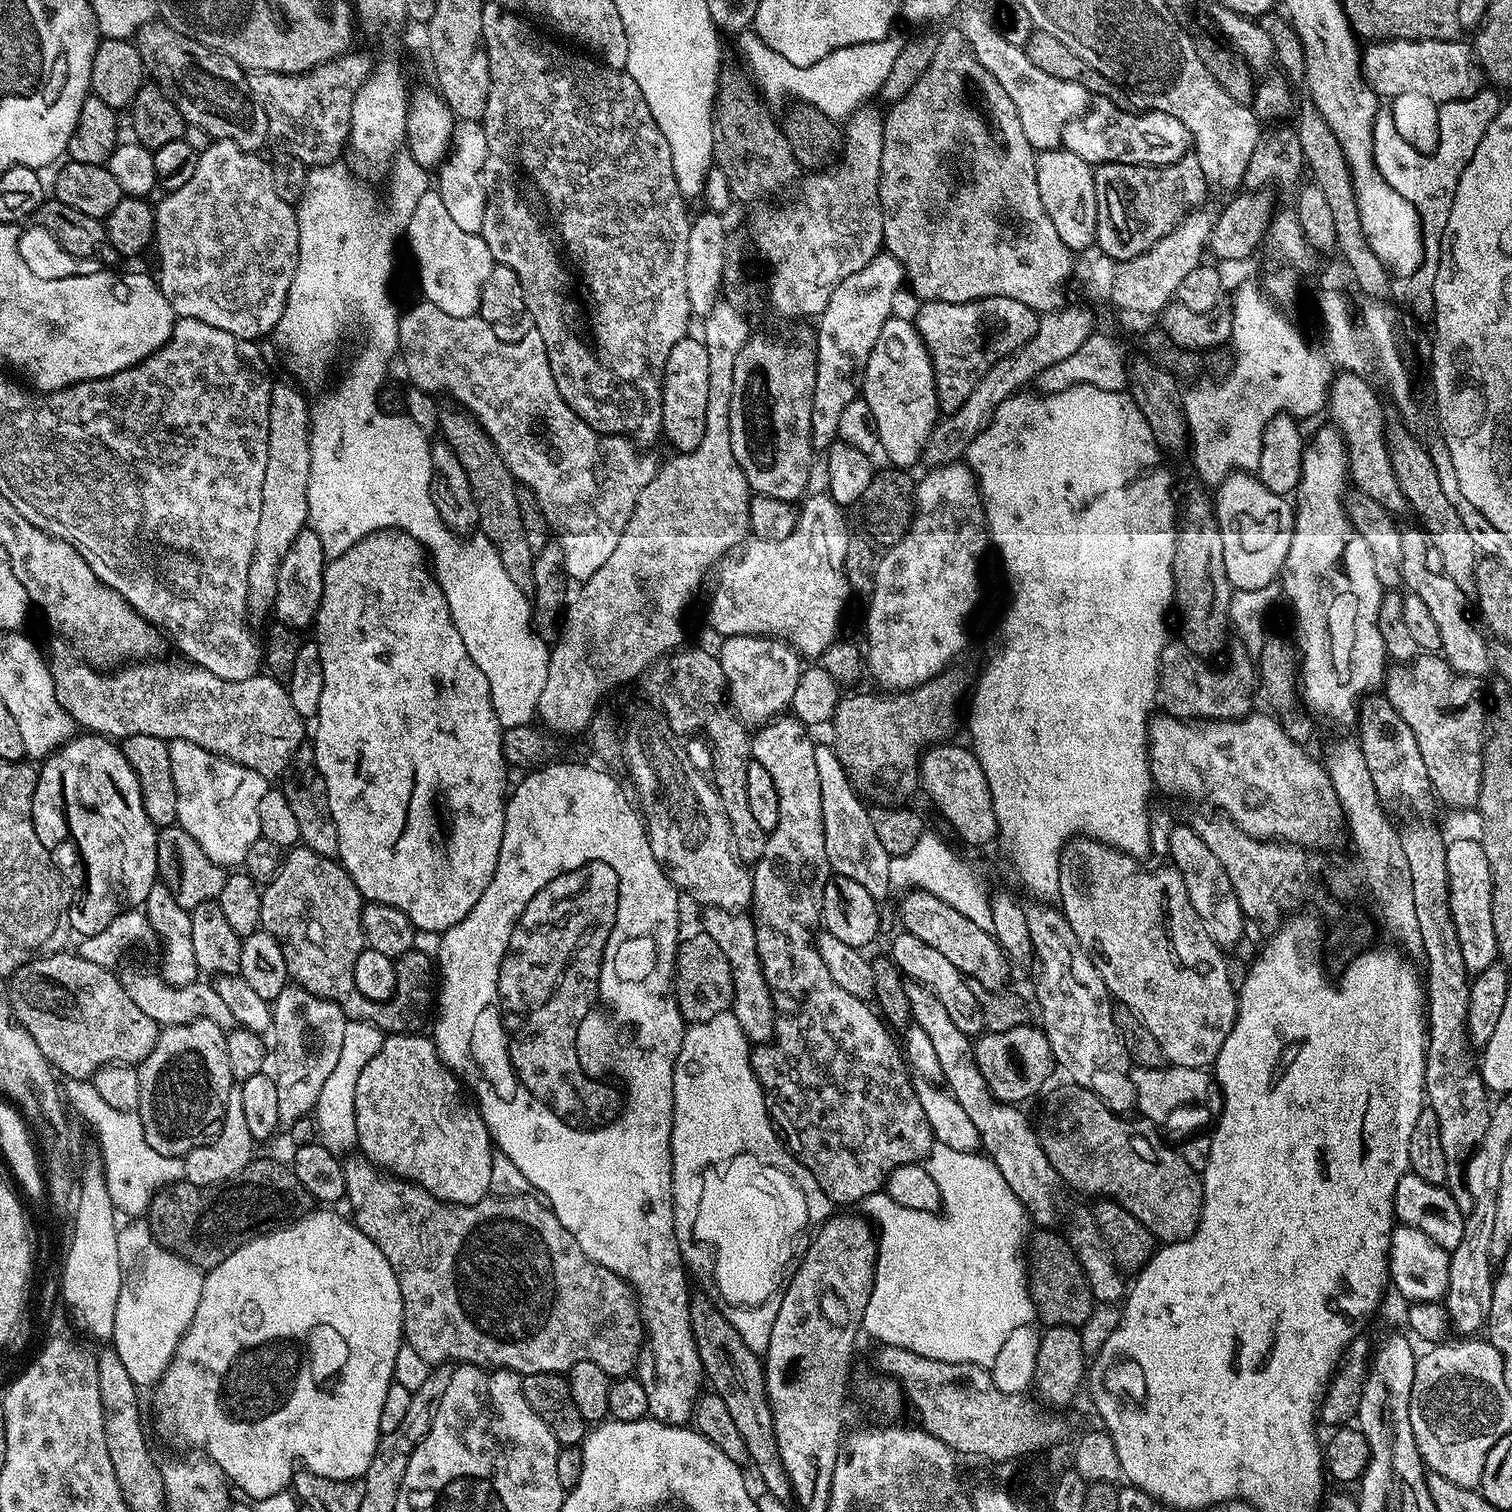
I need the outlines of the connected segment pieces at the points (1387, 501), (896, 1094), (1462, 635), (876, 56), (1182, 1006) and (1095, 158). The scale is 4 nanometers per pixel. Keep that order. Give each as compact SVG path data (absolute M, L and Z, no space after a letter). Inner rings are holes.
M1350 371L1343 373L1341 380L1332 384L1328 392L1328 416L1346 449L1346 468L1352 472L1352 480L1356 483L1355 491L1361 496L1369 496L1378 502L1389 514L1398 511L1407 513L1409 506L1402 490L1398 486L1398 478L1394 478L1394 470L1390 466L1388 447L1384 444L1384 417L1378 408L1378 400L1364 376Z
M784 714L761 727L750 740L752 746L751 759L762 762L762 766L766 766L766 770L770 770L770 778L774 778L774 790L778 790L778 826L768 833L764 857L756 862L750 872L752 878L750 915L752 924L756 927L756 949L758 950L764 982L770 995L772 995L772 1005L776 1008L777 1018L774 1023L776 1041L773 1044L768 1044L769 1042L757 1043L751 1049L750 1057L752 1070L764 1091L768 1114L772 1117L773 1125L778 1129L788 1151L796 1157L799 1164L806 1166L806 1170L810 1170L814 1174L818 1186L826 1193L833 1205L854 1204L856 1206L866 1199L868 1195L881 1191L887 1185L889 1177L899 1171L900 1168L904 1168L908 1164L920 1164L927 1161L934 1147L934 1137L930 1122L926 1118L926 1112L922 1108L922 1102L919 1101L917 1085L912 1084L914 1076L906 1063L905 1053L902 1051L901 1045L900 1048L896 1045L897 1037L893 1035L871 1003L854 998L854 994L842 990L842 986L838 986L838 982L834 982L833 975L826 968L824 955L821 954L818 947L818 929L822 924L820 911L822 910L824 887L828 881L830 869L826 854L826 837L823 834L822 795L818 780L817 763L815 762L816 744L804 737L804 731L806 731L806 728L801 721L791 715Z
M1423 531L1400 532L1400 562L1398 573L1400 580L1405 584L1411 595L1422 598L1430 609L1430 614L1434 617L1434 622L1438 625L1440 635L1440 648L1444 658L1448 661L1458 674L1465 676L1481 677L1482 672L1489 671L1490 657L1488 654L1488 644L1480 637L1479 632L1468 621L1468 616L1464 613L1464 606L1468 604L1458 586L1450 582L1450 578L1444 575L1443 571L1434 569L1428 565L1428 552L1430 556L1430 541Z
M889 34L881 40L854 44L834 50L826 58L822 58L809 68L799 68L786 58L782 58L774 50L770 50L758 38L751 38L746 44L746 52L752 59L752 66L758 72L772 72L772 76L780 84L785 84L795 97L808 101L818 108L822 114L831 117L847 117L857 109L862 92L876 92L881 89L889 74L894 60L898 57L906 43L905 37Z
M1095 842L1071 843L1060 857L1059 907L1102 974L1105 989L1113 997L1120 996L1116 997L1119 1003L1125 1004L1158 1038L1165 1061L1178 1067L1207 1069L1215 1065L1222 1042L1226 1042L1236 1021L1238 992L1228 973L1225 953L1207 933L1175 868L1139 868L1136 864L1133 857Z
M1103 98L1091 101L1083 117L1065 129L1065 147L1093 166L1098 164L1173 164L1189 155L1192 136L1178 118L1151 110L1125 110Z

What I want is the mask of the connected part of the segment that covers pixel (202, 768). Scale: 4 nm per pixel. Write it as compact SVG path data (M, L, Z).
M169 740L167 745L178 802L176 824L202 846L210 862L221 866L243 865L250 846L261 839L258 805L270 787L269 777L208 752L189 740Z

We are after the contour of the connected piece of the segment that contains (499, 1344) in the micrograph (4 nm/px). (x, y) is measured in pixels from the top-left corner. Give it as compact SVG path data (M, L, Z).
M360 1158L353 1168L350 1168L350 1179L346 1193L347 1203L352 1203L351 1219L356 1228L362 1230L386 1254L386 1262L394 1270L398 1278L398 1286L402 1294L402 1306L404 1307L404 1340L416 1351L420 1360L425 1360L428 1366L439 1366L449 1361L454 1354L460 1354L466 1362L487 1362L492 1366L505 1366L512 1370L530 1372L559 1372L567 1373L578 1362L598 1362L602 1370L613 1378L629 1375L635 1369L636 1362L640 1358L640 1346L642 1343L642 1325L638 1315L638 1305L632 1288L614 1270L606 1270L598 1262L586 1258L582 1246L558 1222L543 1199L531 1196L493 1196L478 1201L476 1204L446 1204L436 1196L432 1196L426 1189L409 1184L399 1178L389 1178L381 1174L375 1164L368 1163Z

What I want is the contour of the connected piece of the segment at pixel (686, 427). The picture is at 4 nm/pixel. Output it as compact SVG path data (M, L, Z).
M685 338L679 340L670 350L668 361L662 369L660 381L660 406L662 408L662 429L665 437L672 439L677 453L689 452L702 442L706 434L706 398L710 394L710 358L706 358L703 339Z

